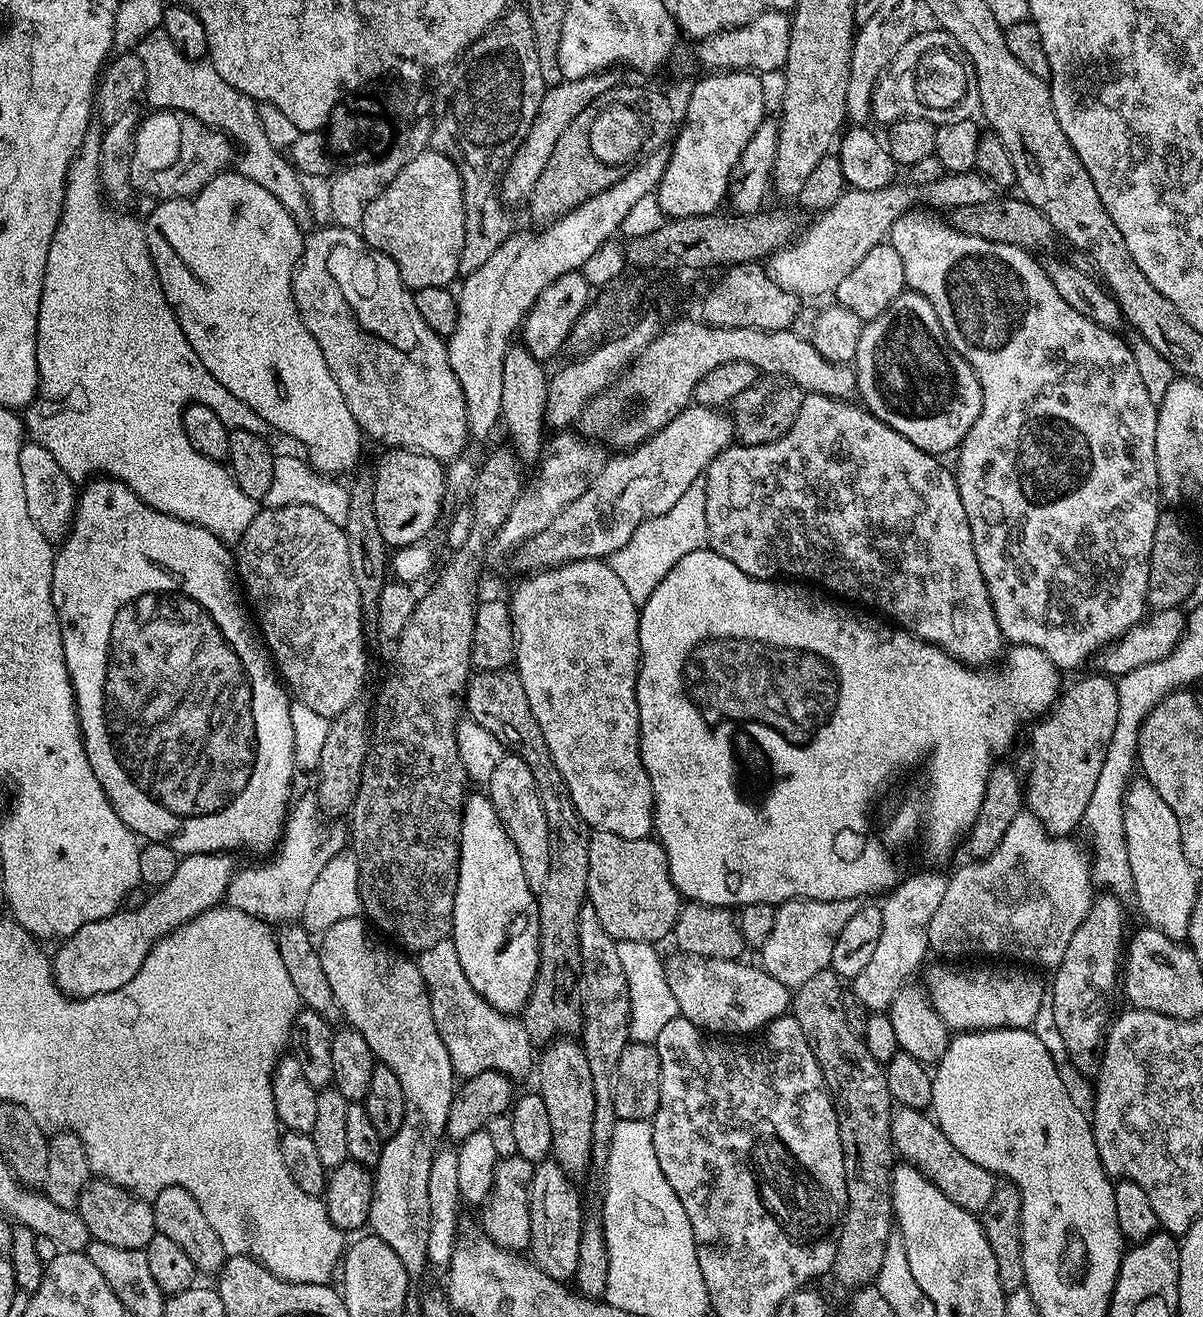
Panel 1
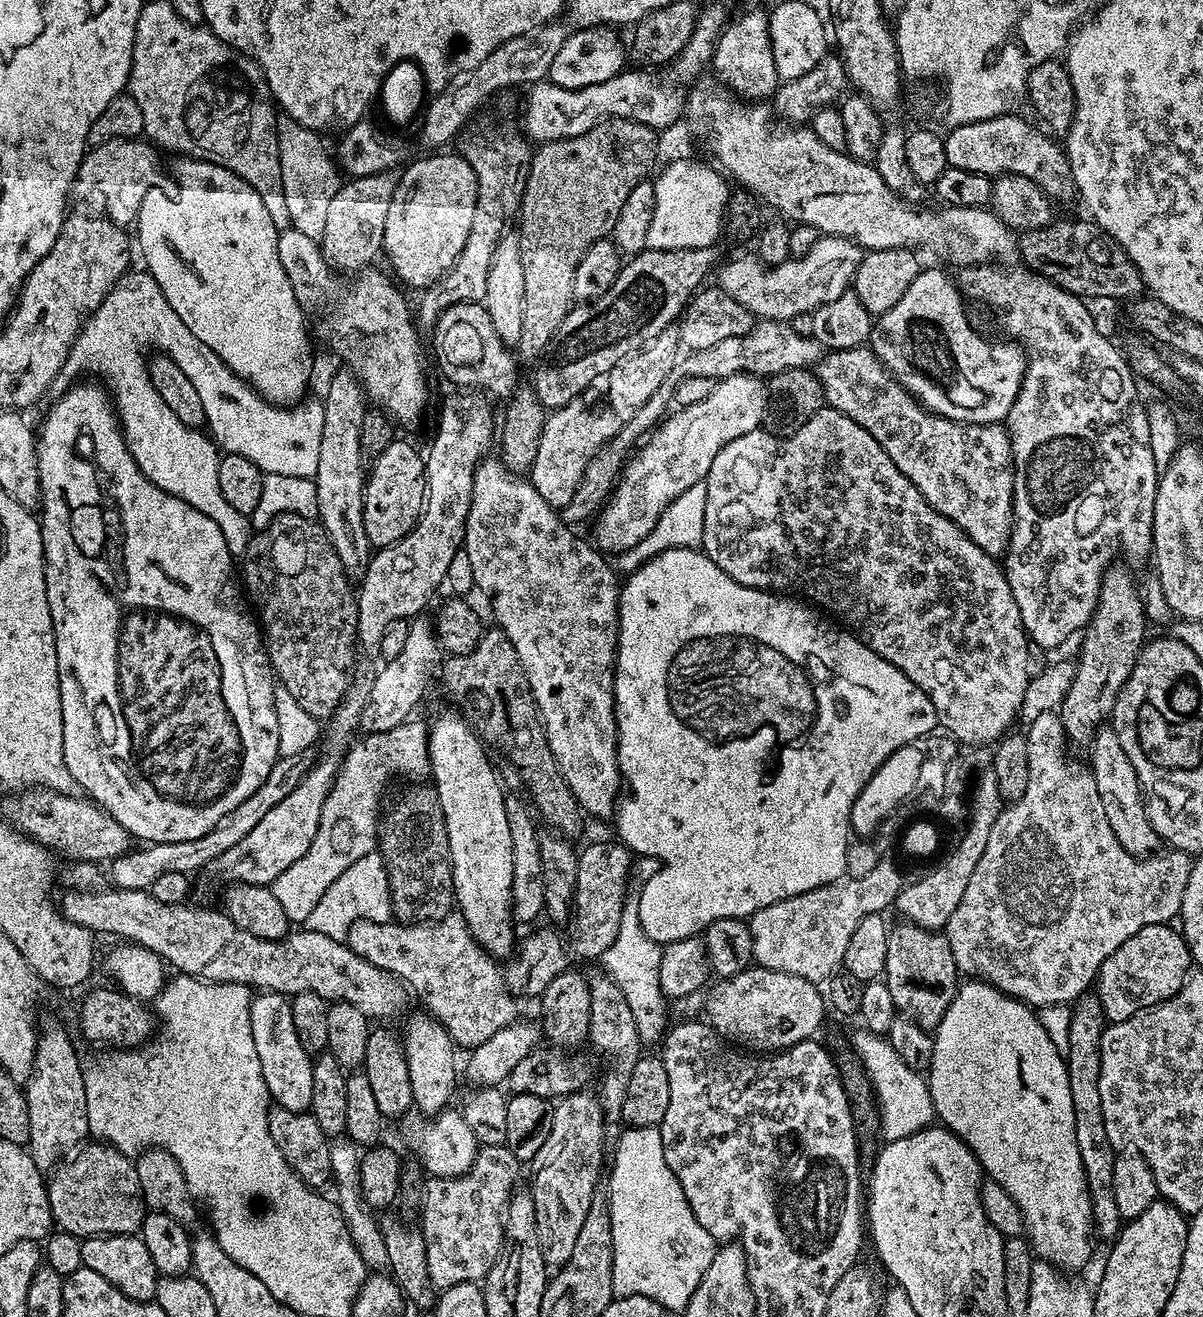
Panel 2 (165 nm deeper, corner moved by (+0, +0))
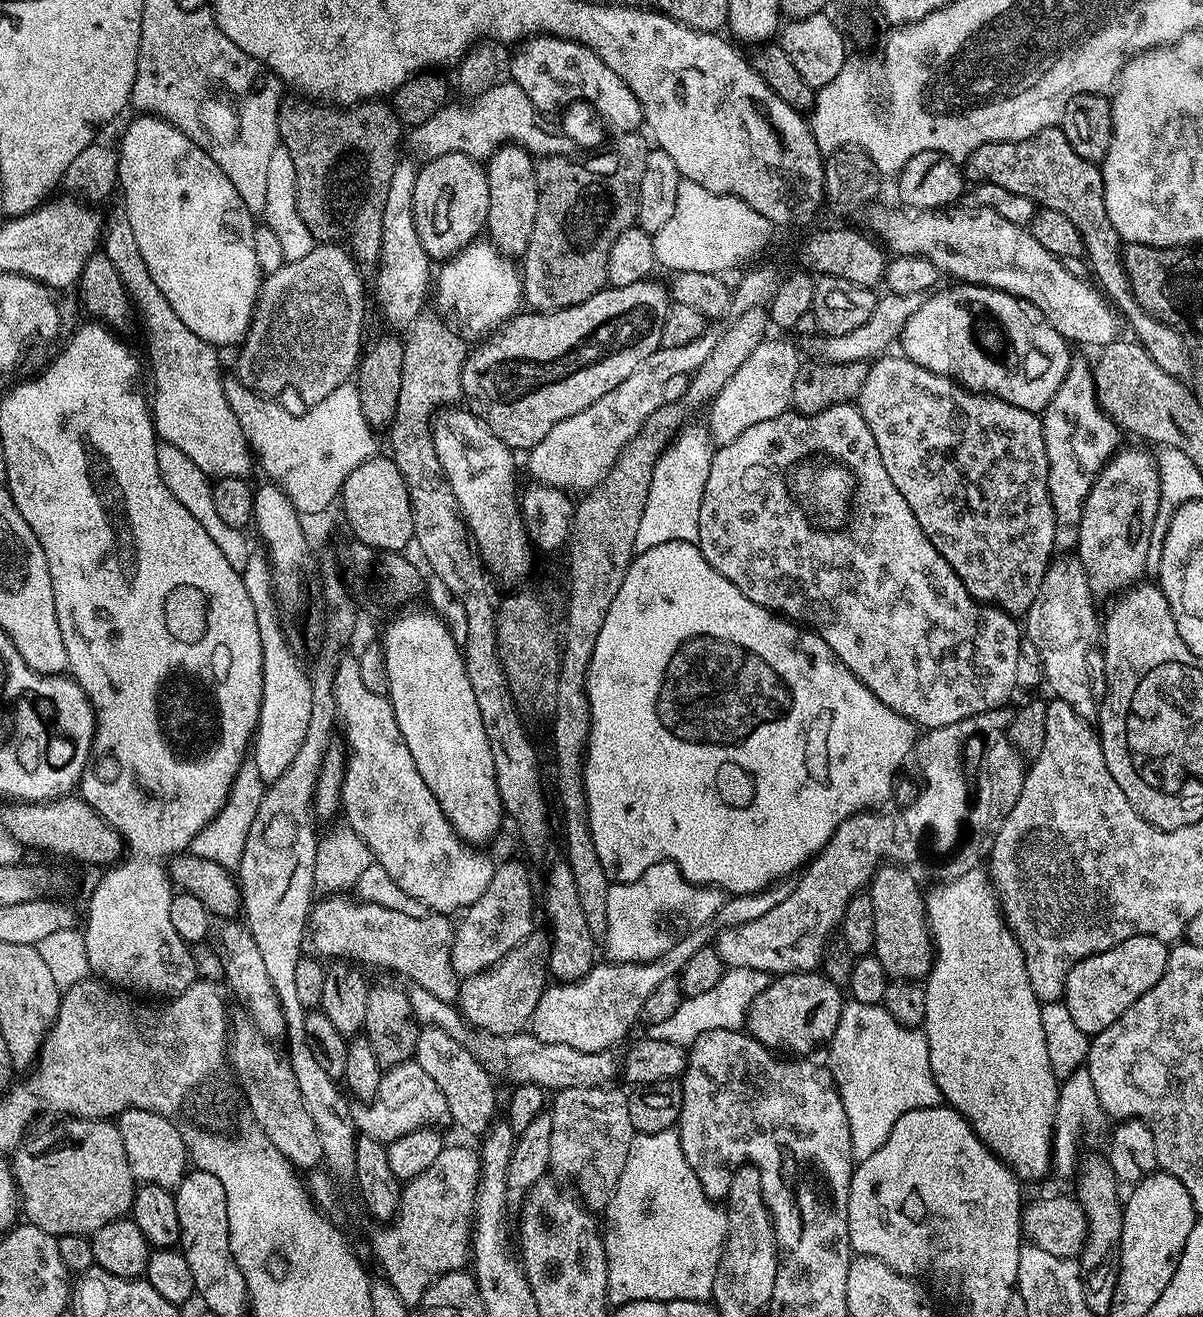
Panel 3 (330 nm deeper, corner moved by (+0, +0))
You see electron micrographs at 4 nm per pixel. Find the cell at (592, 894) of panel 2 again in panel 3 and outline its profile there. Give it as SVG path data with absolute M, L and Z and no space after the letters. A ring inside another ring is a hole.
M536 930L487 972L461 979L458 997L460 1015L473 1029L489 1032L491 1036L512 1036L525 1031L538 1006L538 998L546 987L544 976L549 951L549 933Z

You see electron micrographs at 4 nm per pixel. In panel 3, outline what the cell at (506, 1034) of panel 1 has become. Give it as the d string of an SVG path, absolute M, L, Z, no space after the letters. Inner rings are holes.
M328 894L313 903L312 915L308 917L307 935L310 937L310 944L321 952L321 957L332 956L328 958L335 958L340 962L355 962L360 966L373 964L376 968L393 968L394 971L409 976L415 987L424 988L434 994L434 998L452 1002L459 997L460 980L452 969L454 924L448 920L451 919L444 914L398 914L398 910L386 910L386 906L371 904L369 900L353 898L348 894Z

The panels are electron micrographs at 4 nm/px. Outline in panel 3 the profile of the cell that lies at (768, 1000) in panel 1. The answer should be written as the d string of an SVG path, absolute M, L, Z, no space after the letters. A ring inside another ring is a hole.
M819 971L785 972L769 979L766 990L754 998L748 1008L746 1031L760 1044L781 1053L812 1054L819 1044L831 1041L845 1003L841 985L830 982Z

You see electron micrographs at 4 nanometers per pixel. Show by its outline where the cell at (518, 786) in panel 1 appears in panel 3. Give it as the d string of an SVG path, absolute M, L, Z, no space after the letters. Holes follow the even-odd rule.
M516 860L497 863L490 886L482 892L478 902L463 909L452 938L452 969L457 977L465 978L488 969L514 950L534 931L532 911L538 908L538 896L532 893L532 880L528 872Z

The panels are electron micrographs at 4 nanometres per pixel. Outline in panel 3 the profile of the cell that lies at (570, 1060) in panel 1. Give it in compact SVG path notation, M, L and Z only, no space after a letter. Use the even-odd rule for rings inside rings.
M564 858L548 868L548 877L544 880L544 896L542 892L542 908L548 911L552 919L550 927L550 951L548 953L547 971L552 972L551 979L556 982L581 980L598 963L598 938L590 932L586 917L582 914L581 903L578 902L577 883L574 882L573 871Z

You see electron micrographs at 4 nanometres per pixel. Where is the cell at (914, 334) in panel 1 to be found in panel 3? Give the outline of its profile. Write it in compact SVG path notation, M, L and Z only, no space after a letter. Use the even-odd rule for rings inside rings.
M963 282L951 286L953 288L941 287L921 299L918 310L910 314L906 326L900 332L899 351L918 366L964 385L969 392L997 396L1007 404L1027 412L1043 413L1044 407L1052 401L1052 395L1064 381L1064 375L1068 373L1069 341L1043 319L1032 320L1033 313L1009 292Z

